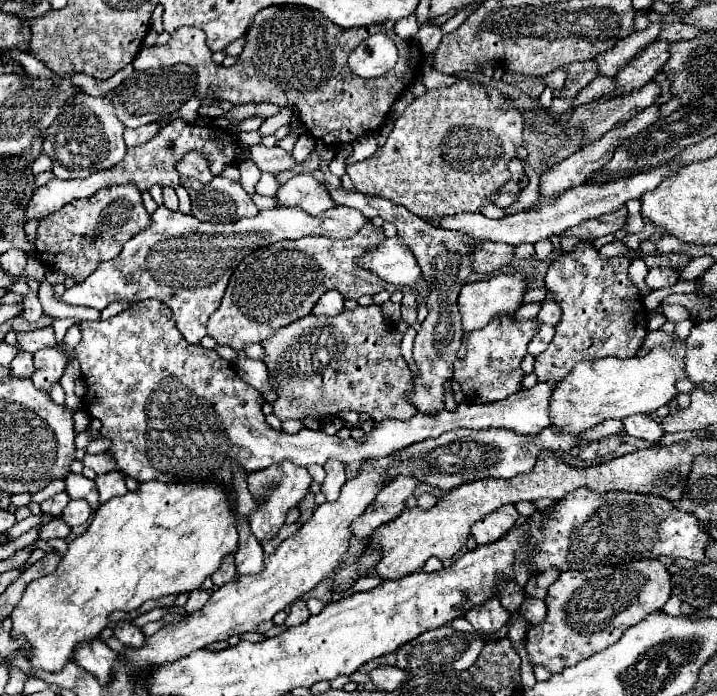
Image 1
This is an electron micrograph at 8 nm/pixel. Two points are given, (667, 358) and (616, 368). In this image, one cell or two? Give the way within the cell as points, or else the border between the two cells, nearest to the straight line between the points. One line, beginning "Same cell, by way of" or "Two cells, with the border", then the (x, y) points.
Same cell, by way of (642, 370)

